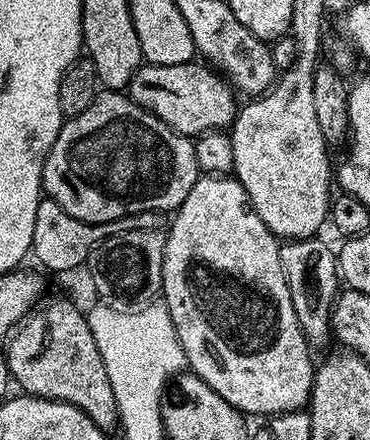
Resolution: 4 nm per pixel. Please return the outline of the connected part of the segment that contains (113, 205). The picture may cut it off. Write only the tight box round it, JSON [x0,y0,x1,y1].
[42,90,199,224]

